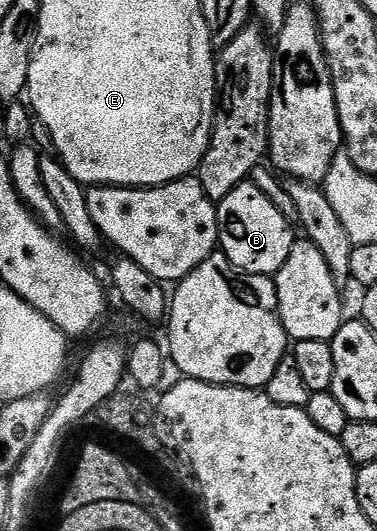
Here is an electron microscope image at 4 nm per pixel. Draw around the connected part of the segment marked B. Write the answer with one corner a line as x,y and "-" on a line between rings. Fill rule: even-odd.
252,180
241,182
231,192
227,192
223,201
217,203
217,227
220,253
231,260
236,270
242,270
245,274
276,276
287,256
291,256
295,241
294,227

